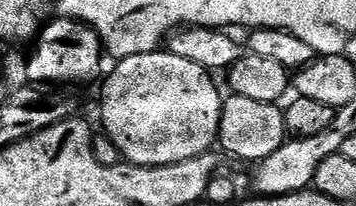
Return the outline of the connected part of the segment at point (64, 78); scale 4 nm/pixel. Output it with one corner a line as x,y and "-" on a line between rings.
55,19
49,21
42,27
35,37
32,45
33,52
28,53
29,58
29,78
37,86
73,86
69,84
89,84
97,75
100,77
101,56
103,57
103,45
97,36
97,31
89,25
81,23
80,20

